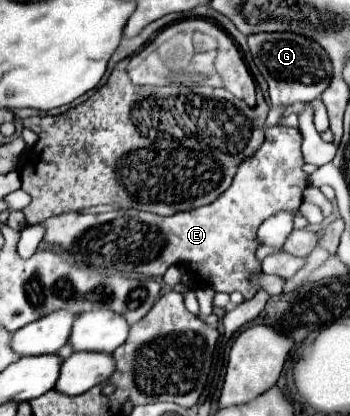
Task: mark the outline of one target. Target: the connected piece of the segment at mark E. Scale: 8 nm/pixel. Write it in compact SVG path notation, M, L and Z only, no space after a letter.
M276 125L266 131L266 139L262 147L242 161L238 165L238 171L234 175L232 185L228 187L226 193L222 193L216 201L210 205L192 209L192 211L182 211L170 217L154 215L154 213L142 213L134 209L116 209L110 213L62 213L56 217L46 219L40 223L46 233L42 239L42 245L62 249L68 257L72 257L78 265L88 265L96 269L116 269L120 273L140 273L146 277L162 277L170 265L184 265L190 267L190 271L196 275L196 283L200 285L210 285L214 291L240 291L244 299L252 299L256 295L256 289L250 285L248 277L252 273L260 271L260 263L256 261L256 231L266 221L268 217L280 213L280 211L290 211L296 213L300 203L302 203L302 191L308 187L306 179L308 175L302 171L304 159L300 151L302 135L294 127L286 125Z

